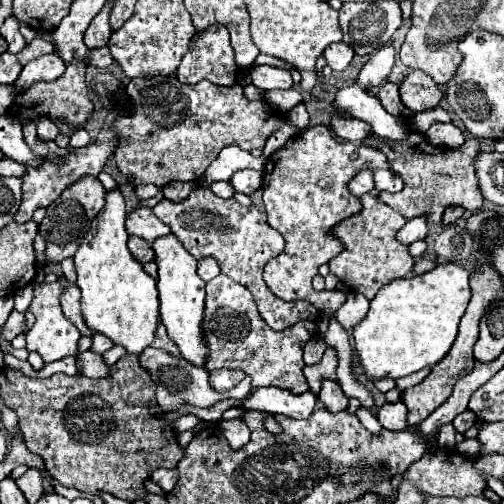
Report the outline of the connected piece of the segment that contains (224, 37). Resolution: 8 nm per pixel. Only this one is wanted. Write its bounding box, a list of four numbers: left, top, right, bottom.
[176,24,238,86]

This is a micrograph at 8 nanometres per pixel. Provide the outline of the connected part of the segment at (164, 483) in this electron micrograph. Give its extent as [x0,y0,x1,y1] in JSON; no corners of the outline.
[152,468,178,494]

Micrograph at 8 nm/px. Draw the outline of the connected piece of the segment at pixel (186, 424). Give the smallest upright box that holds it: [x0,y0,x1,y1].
[173,414,200,433]

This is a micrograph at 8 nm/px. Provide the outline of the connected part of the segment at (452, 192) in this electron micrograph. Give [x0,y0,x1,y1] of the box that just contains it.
[362,132,484,226]

